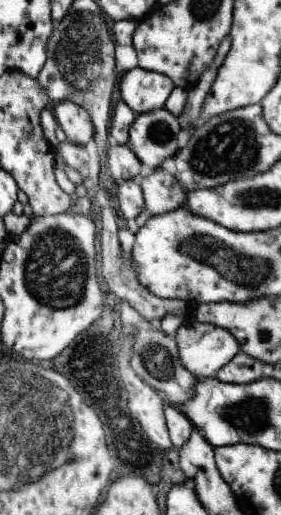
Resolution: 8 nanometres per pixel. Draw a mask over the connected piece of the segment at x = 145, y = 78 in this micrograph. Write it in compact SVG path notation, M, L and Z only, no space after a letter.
M134 67L118 78L120 100L137 113L164 108L164 101L175 86L165 74Z

